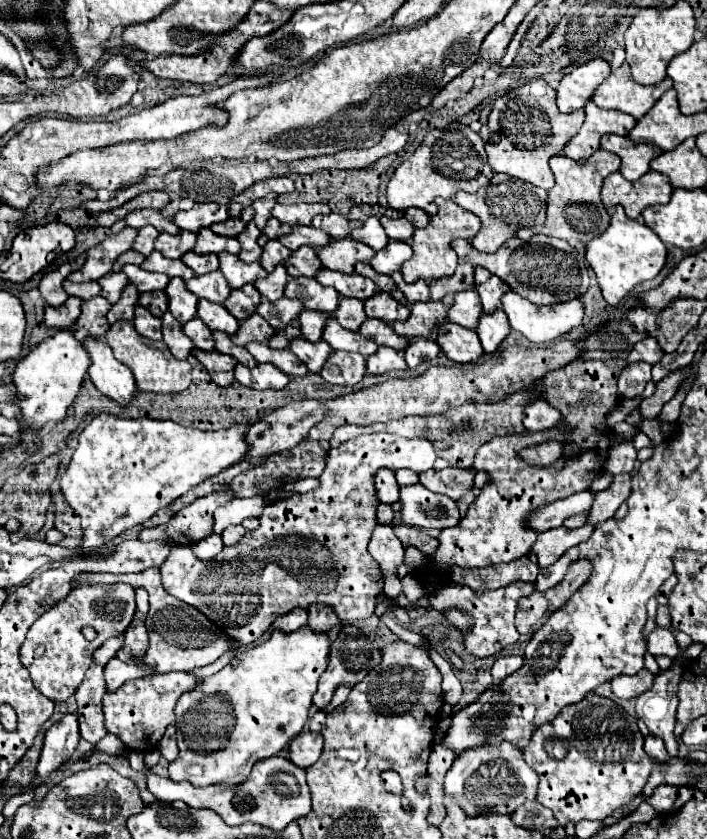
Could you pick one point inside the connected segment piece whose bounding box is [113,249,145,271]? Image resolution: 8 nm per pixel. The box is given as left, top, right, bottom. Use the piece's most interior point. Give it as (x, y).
(131, 256)

